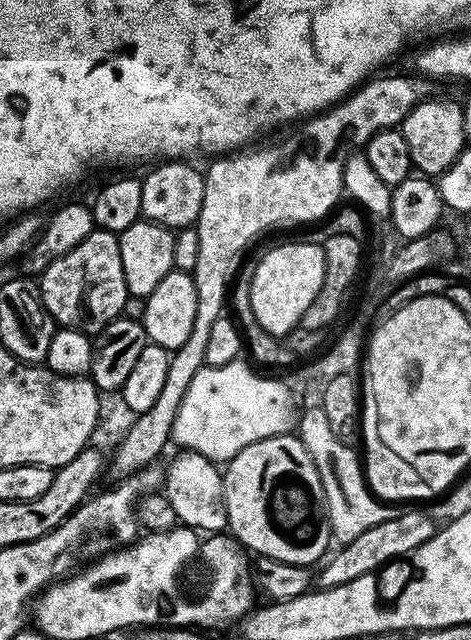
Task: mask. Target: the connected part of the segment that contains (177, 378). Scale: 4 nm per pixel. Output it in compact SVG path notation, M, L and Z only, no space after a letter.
M374 75L338 104L326 108L324 112L318 112L316 116L302 119L296 126L282 131L281 140L266 139L261 142L266 142L266 144L258 143L256 146L246 146L236 152L218 155L214 159L217 161L210 168L204 169L203 210L199 210L199 218L195 225L199 234L199 259L196 260L191 273L195 282L195 294L199 298L199 306L195 310L195 322L191 325L191 335L187 338L187 342L183 342L183 346L172 349L167 366L167 379L163 382L163 391L159 393L159 398L155 398L151 410L140 413L134 419L125 437L112 449L111 472L113 468L117 478L136 476L142 468L156 461L153 459L164 450L165 443L167 445L170 443L171 426L175 420L175 414L179 412L179 402L183 400L183 394L187 392L191 378L201 368L206 367L207 341L211 326L215 318L219 318L226 311L225 295L228 294L229 283L232 282L233 275L236 274L237 267L241 264L241 255L244 254L245 247L252 240L259 239L272 224L304 226L325 219L338 207L337 199L342 199L343 196L345 157L354 150L364 149L365 143L375 134L388 128L397 128L405 121L407 114L415 110L415 106L419 106L425 100L434 99L435 84L428 76L385 75Z

